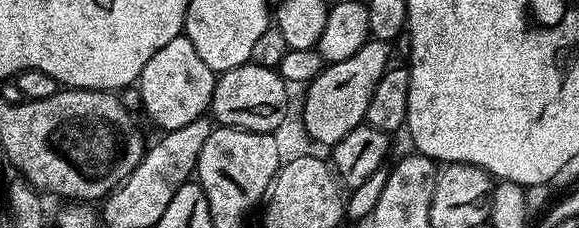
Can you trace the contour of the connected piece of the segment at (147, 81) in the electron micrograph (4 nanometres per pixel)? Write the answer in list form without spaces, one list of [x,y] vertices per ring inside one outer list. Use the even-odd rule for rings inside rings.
[[[181,34],[161,46],[161,50],[145,62],[145,70],[141,70],[137,89],[143,112],[163,132],[181,130],[181,126],[189,126],[189,122],[200,119],[210,109],[216,79],[216,73],[201,62],[201,54],[193,50],[190,38]]]

